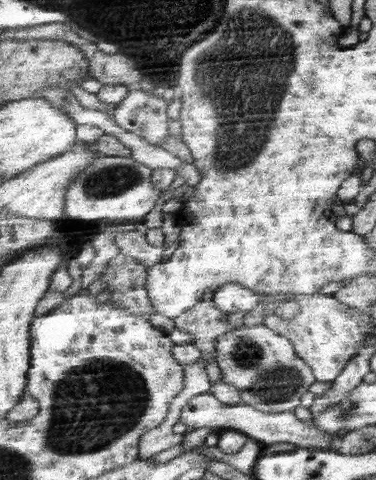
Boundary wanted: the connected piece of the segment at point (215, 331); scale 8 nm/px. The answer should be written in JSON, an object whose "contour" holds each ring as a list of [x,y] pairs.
{"contour":[[[216,300],[203,301],[194,309],[179,316],[175,322],[176,328],[188,332],[193,338],[192,344],[203,350],[207,365],[217,362],[217,345],[220,337],[238,330],[228,323],[227,312],[218,308]]]}

